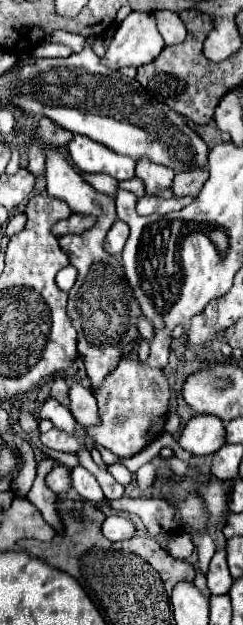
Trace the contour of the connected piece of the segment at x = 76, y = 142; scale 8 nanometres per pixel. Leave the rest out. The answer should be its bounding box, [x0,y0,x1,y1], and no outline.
[69,135,135,179]

